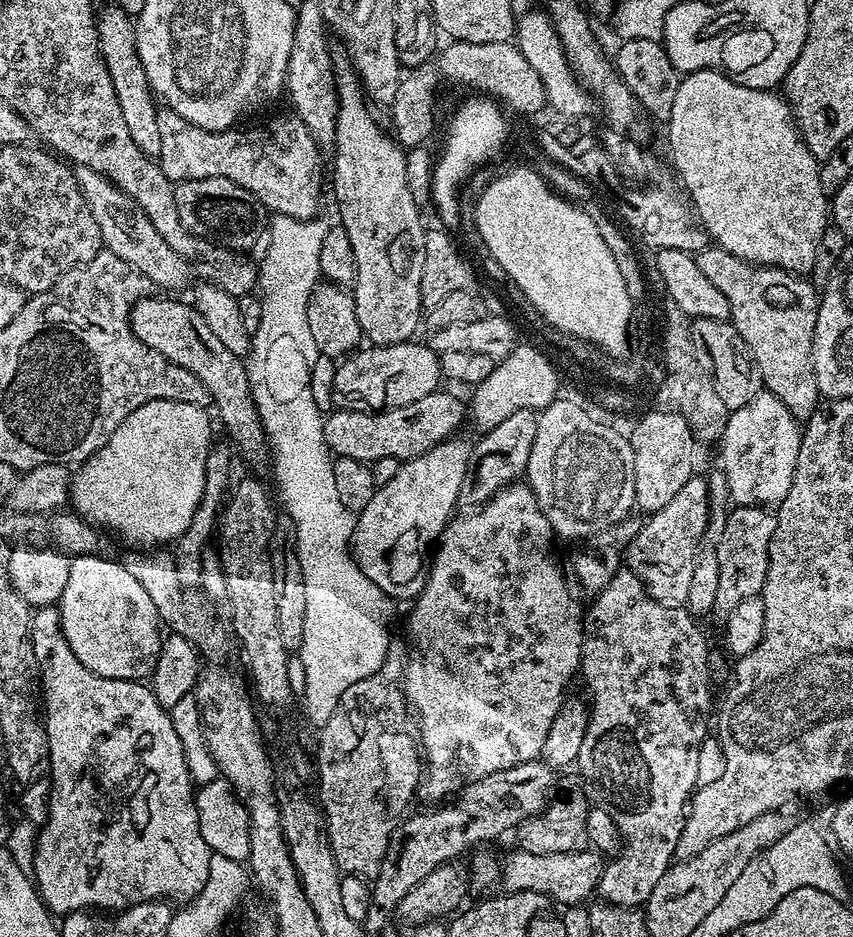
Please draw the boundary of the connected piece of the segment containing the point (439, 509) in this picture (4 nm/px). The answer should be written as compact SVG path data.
M449 438L422 455L403 461L398 475L386 486L377 488L369 505L356 516L350 549L356 565L393 601L415 601L424 589L430 553L457 511L459 491L473 449L471 443L460 439Z

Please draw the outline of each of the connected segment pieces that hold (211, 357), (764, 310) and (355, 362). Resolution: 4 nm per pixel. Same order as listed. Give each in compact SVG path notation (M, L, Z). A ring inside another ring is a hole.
M149 294L140 300L132 308L132 329L147 348L158 350L171 364L176 364L180 368L190 370L190 374L197 376L206 386L206 390L212 395L212 404L216 412L220 415L220 420L224 423L226 431L232 435L231 443L236 443L235 451L244 455L244 460L248 464L267 465L270 460L268 450L268 439L264 436L264 427L258 414L258 406L252 397L250 382L248 381L248 366L241 357L230 354L226 346L222 346L220 339L210 331L210 326L206 326L206 318L191 303L183 304L180 300L159 300L155 294Z
M709 246L701 252L695 253L698 262L698 270L722 290L726 302L730 302L732 315L730 322L742 334L742 342L750 350L755 358L760 371L760 383L797 422L807 422L814 410L821 403L822 397L818 390L818 378L814 378L813 370L813 336L817 326L817 307L820 304L820 294L811 279L795 272L787 272L781 268L771 268L765 264L751 264L734 254L730 254L725 248Z
M427 343L378 344L361 347L336 365L336 390L341 397L361 400L361 405L372 410L401 408L426 398L442 384L440 358ZM364 348L364 349L363 349Z

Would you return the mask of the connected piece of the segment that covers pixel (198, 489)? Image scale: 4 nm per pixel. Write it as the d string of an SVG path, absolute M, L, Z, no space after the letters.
M151 400L138 406L112 437L75 469L70 480L75 515L117 532L128 546L140 550L179 540L198 510L206 482L206 458L214 443L208 414L190 402L173 400Z

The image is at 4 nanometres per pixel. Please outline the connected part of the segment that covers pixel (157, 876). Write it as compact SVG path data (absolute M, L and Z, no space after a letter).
M59 607L36 608L32 612L32 645L34 646L34 658L40 667L42 711L48 735L47 767L52 768L48 789L48 817L36 837L33 858L34 883L44 900L44 905L49 912L63 918L69 912L77 910L119 910L141 904L147 900L165 902L193 900L202 890L202 886L206 886L206 874L210 874L210 858L213 853L206 846L206 838L202 838L202 830L198 826L194 785L186 770L182 742L178 742L178 734L174 730L174 722L170 722L168 709L160 705L158 698L154 698L152 689L147 683L138 680L102 678L98 674L86 670L86 666L82 666L82 662L78 662L78 658L74 658L74 650L70 650L70 646L66 642L66 634L62 634Z

